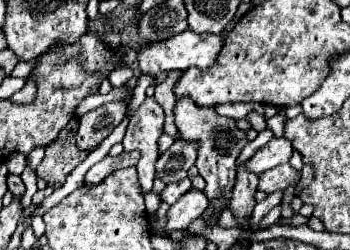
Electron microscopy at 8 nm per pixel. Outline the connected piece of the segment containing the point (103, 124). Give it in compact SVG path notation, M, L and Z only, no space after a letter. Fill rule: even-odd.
M107 102L79 120L77 130L77 146L79 150L95 150L111 132L113 128L125 118L127 104L125 102Z

